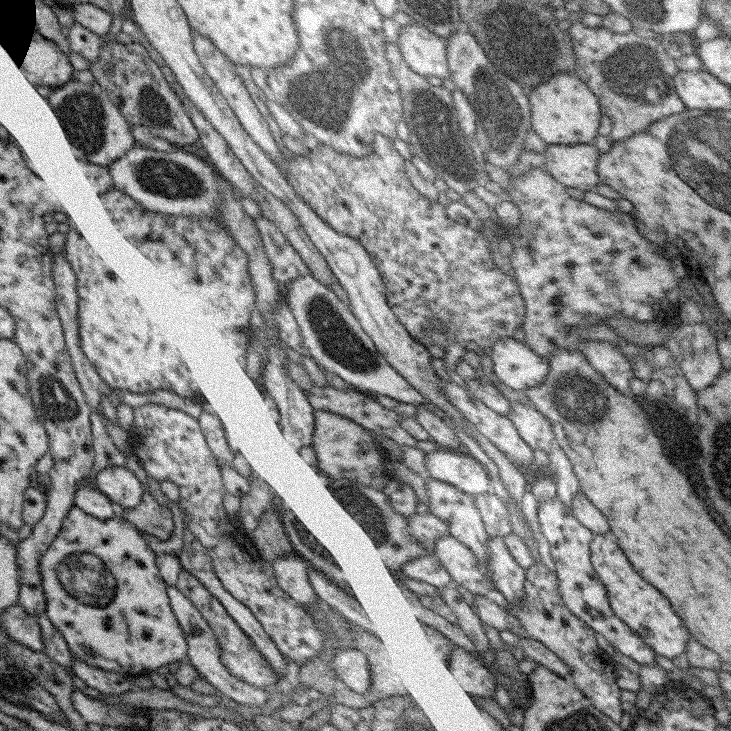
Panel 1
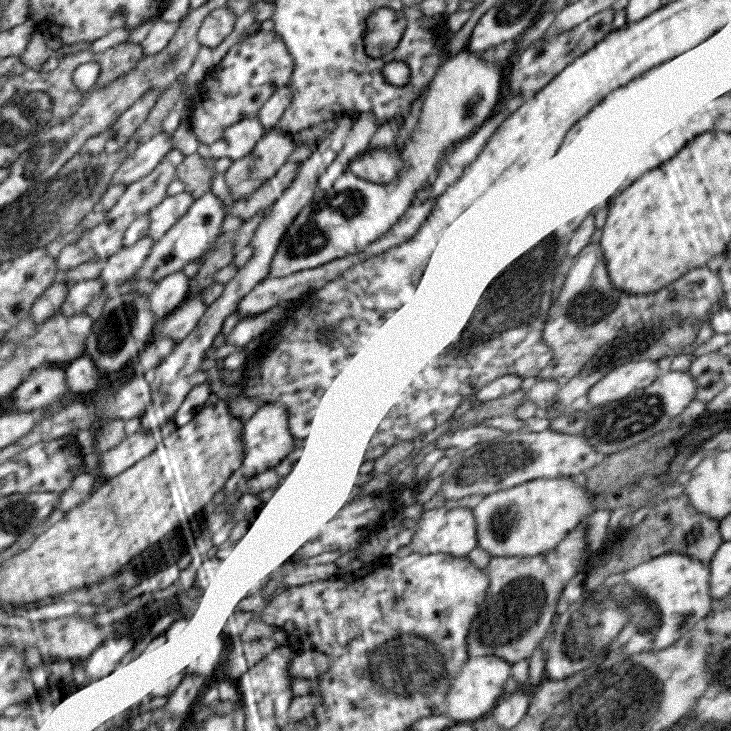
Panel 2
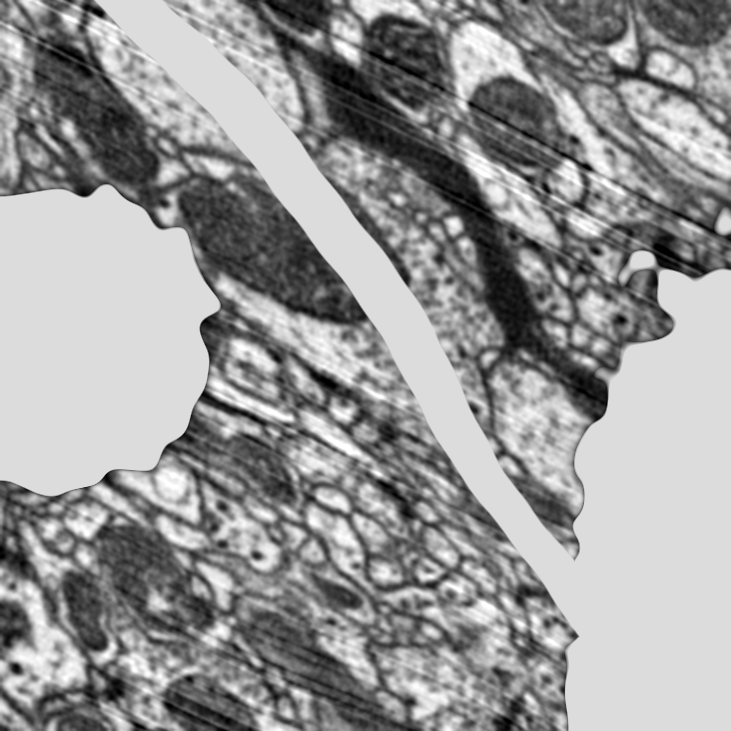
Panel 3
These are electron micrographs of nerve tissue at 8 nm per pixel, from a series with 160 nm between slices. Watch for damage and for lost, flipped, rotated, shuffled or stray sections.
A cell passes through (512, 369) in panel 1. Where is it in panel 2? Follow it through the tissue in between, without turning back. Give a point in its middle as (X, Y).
(266, 444)

